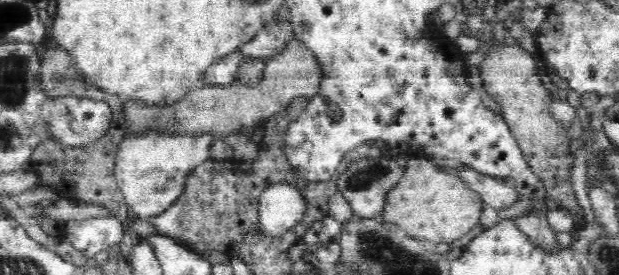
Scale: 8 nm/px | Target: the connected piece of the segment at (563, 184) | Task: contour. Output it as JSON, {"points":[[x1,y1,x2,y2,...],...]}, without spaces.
{"points":[[503,44,502,48,486,52,479,68,482,85,501,107,502,115,510,124,510,130,522,148,523,156,529,161,531,170,545,182,552,205,572,215,583,211,571,183,571,167,575,163,575,157,569,151,571,137,568,129,576,119,559,121,558,117,551,113,553,93,547,93,543,85,540,77,542,65,538,57,523,48]]}

